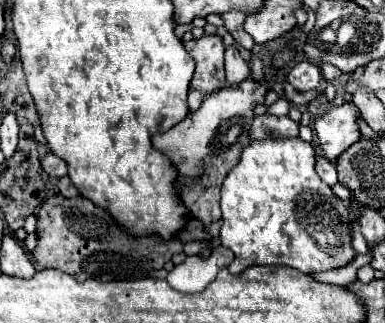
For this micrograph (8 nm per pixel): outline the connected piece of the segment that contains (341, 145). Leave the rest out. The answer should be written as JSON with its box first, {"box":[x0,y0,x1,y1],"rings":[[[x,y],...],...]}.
{"box":[315,103,361,161],"rings":[[[345,103],[323,113],[321,117],[315,117],[315,131],[325,159],[335,161],[345,149],[349,149],[361,137],[359,127],[355,123],[355,115],[357,107]]]}

